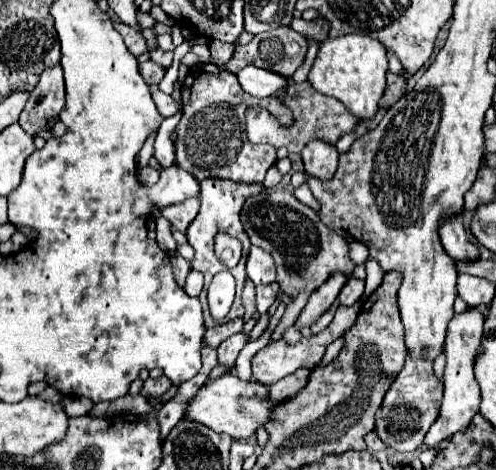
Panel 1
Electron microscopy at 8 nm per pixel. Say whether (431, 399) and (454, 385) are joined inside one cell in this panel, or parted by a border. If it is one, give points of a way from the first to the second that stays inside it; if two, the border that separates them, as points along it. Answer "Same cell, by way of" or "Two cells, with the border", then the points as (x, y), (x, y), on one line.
Two cells, with the border (422, 445), (428, 430), (430, 429), (431, 425), (435, 423), (440, 413), (442, 398), (444, 395), (444, 387), (441, 377)

